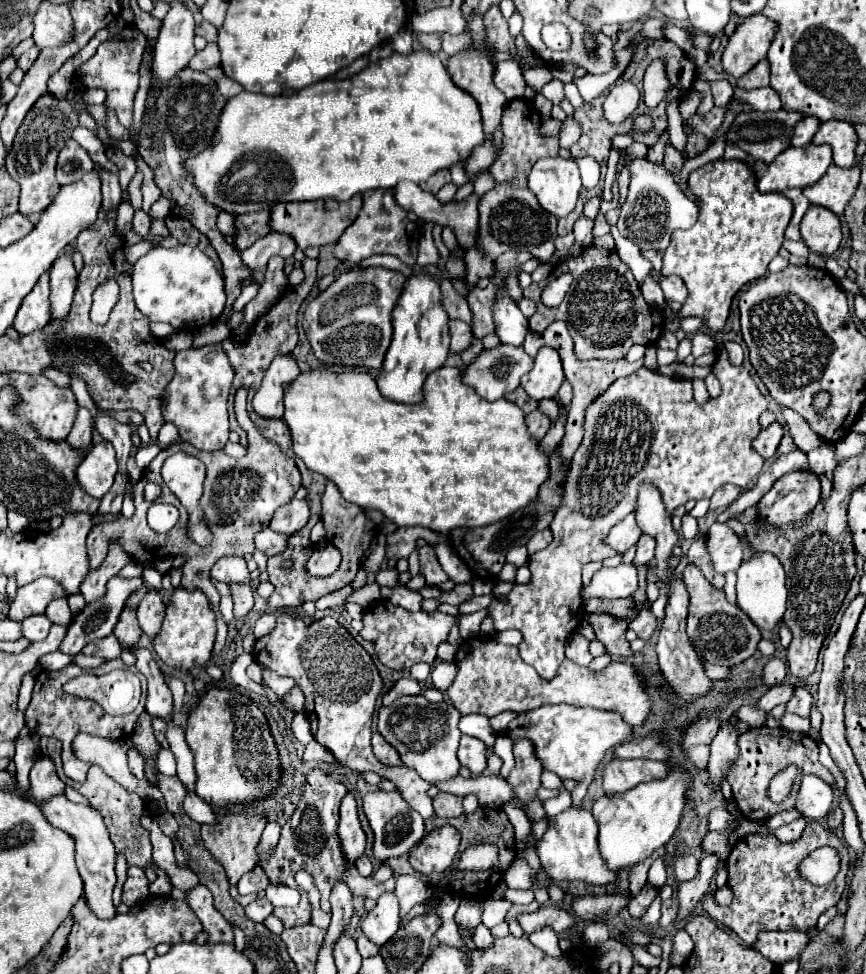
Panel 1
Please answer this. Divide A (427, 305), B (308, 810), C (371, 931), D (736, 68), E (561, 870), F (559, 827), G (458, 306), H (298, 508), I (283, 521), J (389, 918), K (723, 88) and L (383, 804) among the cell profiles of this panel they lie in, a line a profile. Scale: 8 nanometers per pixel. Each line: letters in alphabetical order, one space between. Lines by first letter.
A
B
C J
D
E F
G
H I
K
L

